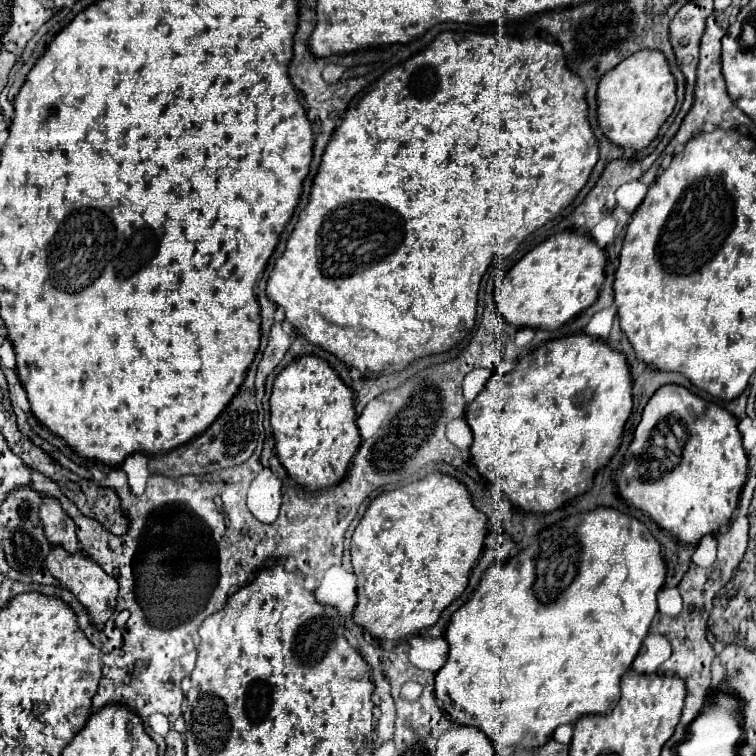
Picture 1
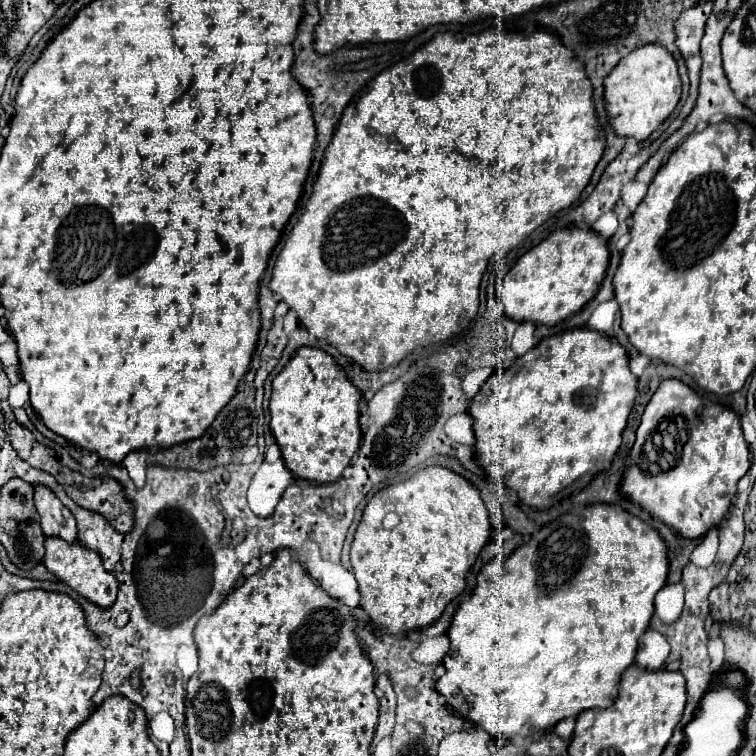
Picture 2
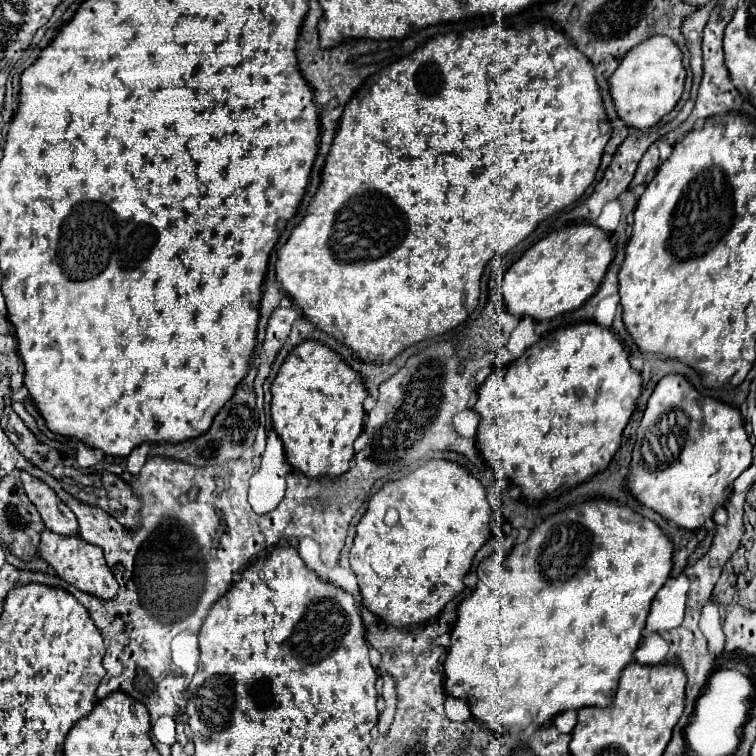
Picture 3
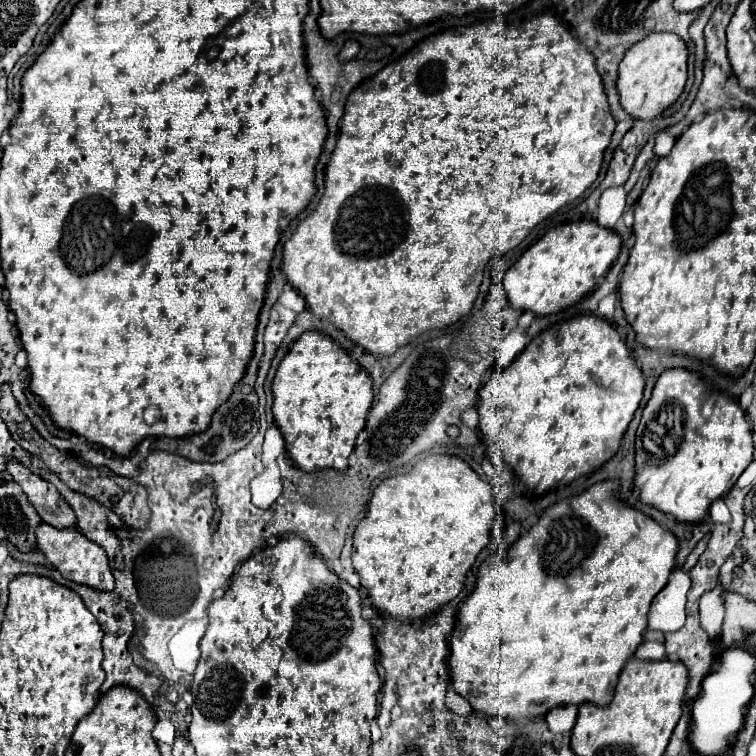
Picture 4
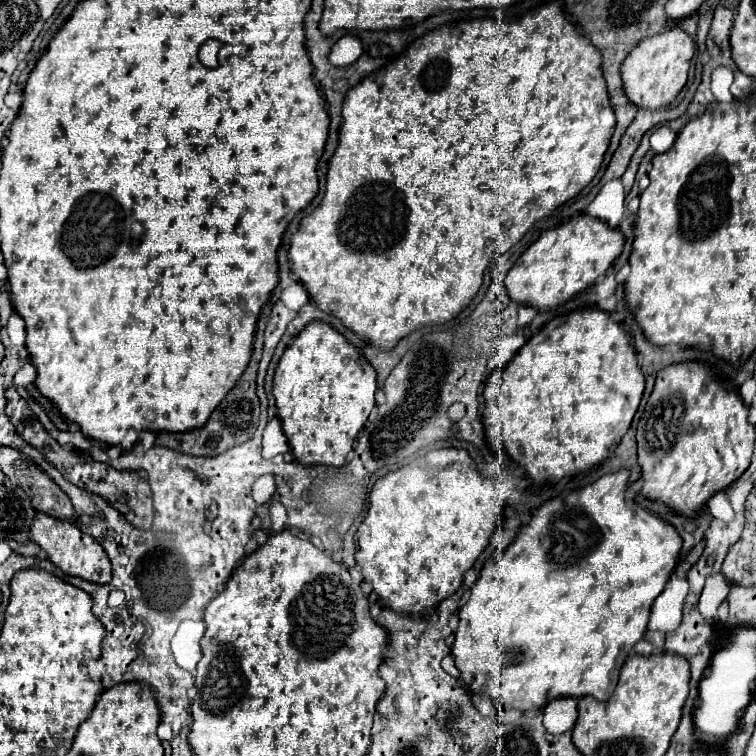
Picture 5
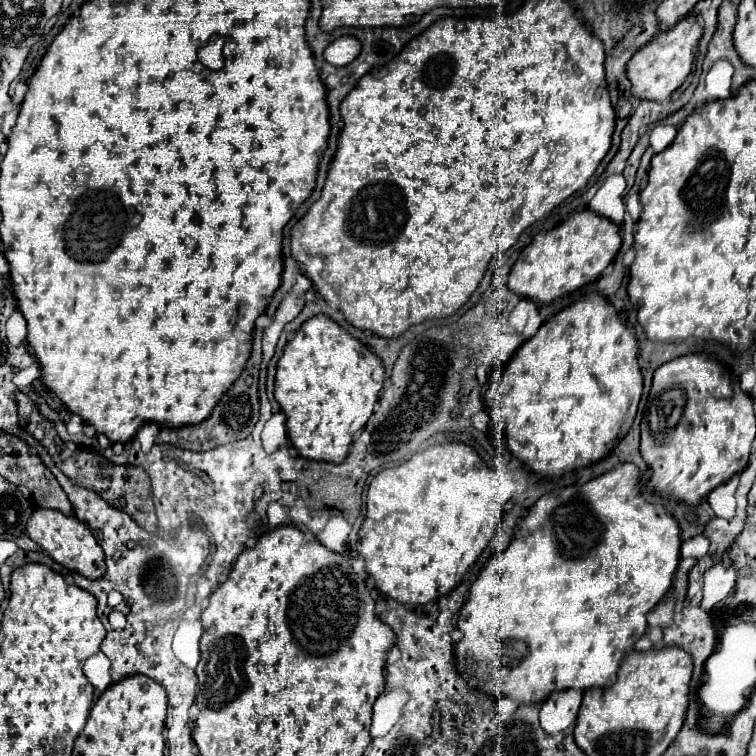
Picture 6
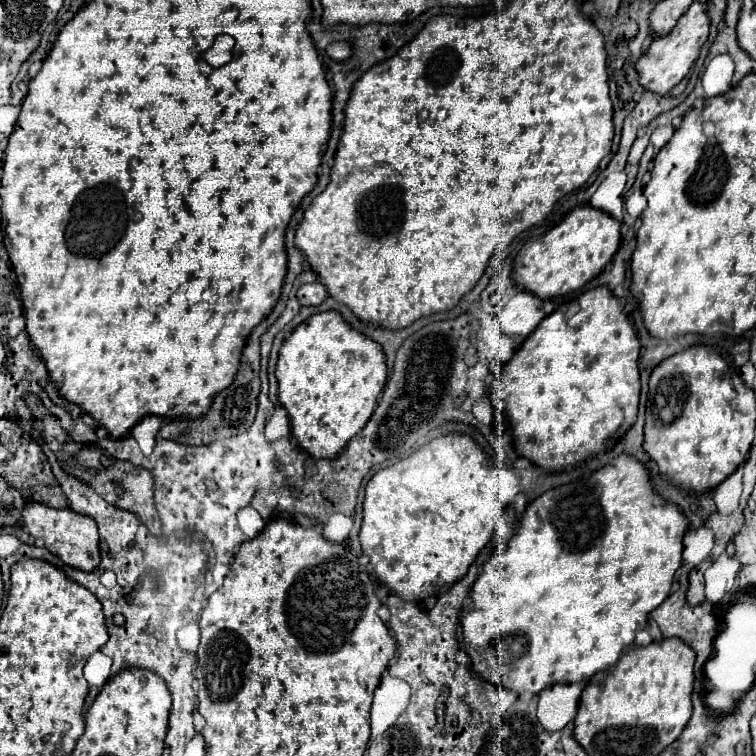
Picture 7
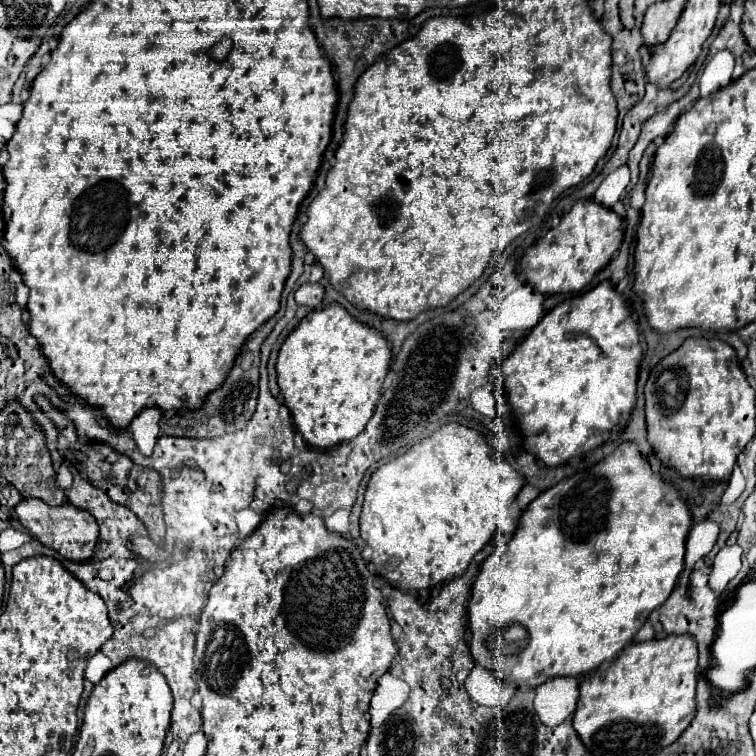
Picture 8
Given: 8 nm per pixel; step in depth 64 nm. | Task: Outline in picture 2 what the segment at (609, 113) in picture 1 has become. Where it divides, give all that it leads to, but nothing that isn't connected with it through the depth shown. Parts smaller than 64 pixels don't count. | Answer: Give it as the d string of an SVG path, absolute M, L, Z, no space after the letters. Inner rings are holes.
M644 44L632 50L604 80L604 98L610 120L620 136L646 140L676 108L682 94L682 80L676 58L662 44Z

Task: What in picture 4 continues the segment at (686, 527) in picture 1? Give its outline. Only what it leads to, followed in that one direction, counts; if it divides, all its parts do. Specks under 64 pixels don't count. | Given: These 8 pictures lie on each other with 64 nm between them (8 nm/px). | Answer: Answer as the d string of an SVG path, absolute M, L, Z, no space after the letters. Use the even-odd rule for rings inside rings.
M668 368L660 374L652 398L648 400L636 432L636 480L640 500L672 514L680 522L700 522L708 514L708 506L724 496L738 476L748 468L754 454L752 428L746 422L746 412L736 400L718 394L718 400L704 400L708 394L700 374L686 368Z

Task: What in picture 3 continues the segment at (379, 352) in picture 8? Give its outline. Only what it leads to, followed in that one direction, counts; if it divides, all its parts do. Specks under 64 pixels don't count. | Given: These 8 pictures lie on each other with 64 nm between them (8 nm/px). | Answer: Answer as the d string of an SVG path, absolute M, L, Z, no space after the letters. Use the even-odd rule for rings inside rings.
M304 340L298 344L286 362L280 366L272 382L272 424L276 434L280 436L286 460L294 466L294 470L304 476L340 476L348 470L348 462L354 456L354 440L360 436L364 428L364 400L368 398L368 390L358 372L354 372L338 352L318 340Z

